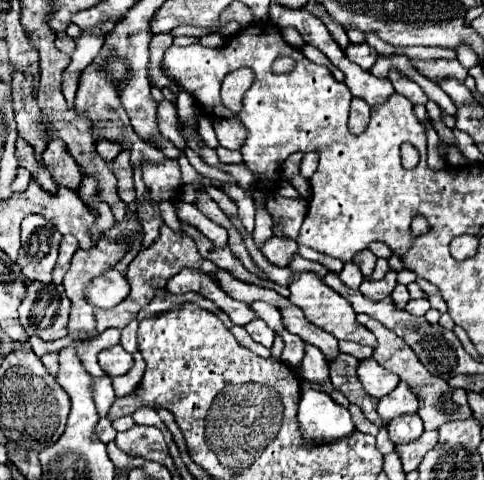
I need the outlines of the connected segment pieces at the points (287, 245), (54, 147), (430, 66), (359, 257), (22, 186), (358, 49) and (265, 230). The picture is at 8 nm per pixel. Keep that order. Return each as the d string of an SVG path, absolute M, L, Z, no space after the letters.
M272 238L262 246L262 254L270 264L278 266L288 266L292 256L298 254L298 244L294 240L284 240L284 238Z
M52 140L46 146L46 150L42 154L42 162L50 170L50 176L56 186L72 188L74 192L76 192L76 188L80 188L82 174L78 170L78 164L72 160L72 156L68 154L66 146L60 140Z
M410 60L416 70L420 70L424 76L430 76L432 80L438 76L454 76L458 80L464 80L468 76L468 70L458 60Z
M362 250L362 252L358 252L358 254L352 258L352 262L360 268L360 272L362 272L364 276L370 276L372 270L374 270L374 264L376 264L376 256L374 256L370 250Z
M18 168L18 172L16 172L16 180L12 182L12 190L16 190L16 192L24 192L24 190L28 188L28 184L30 184L30 172L24 170L24 168Z
M350 42L344 52L346 52L346 56L348 56L352 62L356 62L362 70L370 70L372 64L376 62L376 56L378 56L378 52L376 52L372 46L368 46L366 42L364 42L364 44L352 44L352 42Z
M260 206L260 208L256 210L256 228L254 228L254 232L252 232L252 236L254 236L254 240L256 240L256 248L260 248L260 244L264 244L264 240L268 240L268 236L274 236L272 224L274 224L274 222L272 222L270 214L266 212L266 208Z

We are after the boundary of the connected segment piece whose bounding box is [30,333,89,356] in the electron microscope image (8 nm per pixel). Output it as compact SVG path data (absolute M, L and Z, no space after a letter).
M80 333L77 334L69 334L61 340L52 340L48 342L44 342L44 340L40 340L37 335L33 335L30 337L30 346L32 346L32 350L36 352L36 356L44 356L44 354L61 350L67 346L69 346L74 340L78 338L85 338L89 334Z

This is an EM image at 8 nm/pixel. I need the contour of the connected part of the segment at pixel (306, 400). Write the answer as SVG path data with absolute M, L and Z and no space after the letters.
M306 380L302 382L298 420L302 436L308 444L334 442L352 434L354 430L348 408L336 404L326 392L310 388Z

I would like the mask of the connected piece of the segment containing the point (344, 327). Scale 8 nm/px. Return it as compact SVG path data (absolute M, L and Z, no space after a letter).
M300 272L296 274L296 280L288 288L290 288L290 302L296 304L314 326L330 332L336 340L354 340L358 344L376 348L376 338L356 322L356 312L352 310L352 306L338 292L328 288L320 276L316 276L314 272Z

